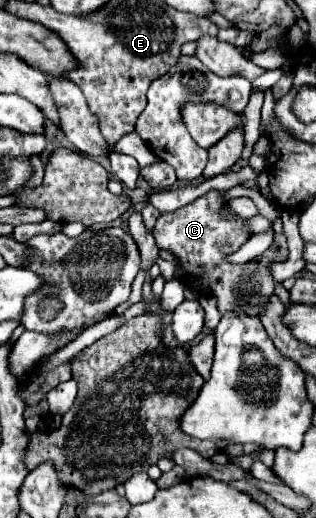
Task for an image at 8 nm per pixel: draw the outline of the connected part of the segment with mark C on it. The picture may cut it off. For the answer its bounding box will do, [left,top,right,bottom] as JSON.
[154,190,276,318]

